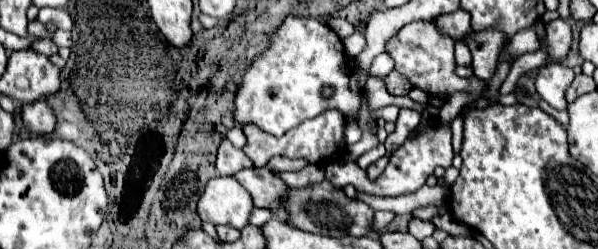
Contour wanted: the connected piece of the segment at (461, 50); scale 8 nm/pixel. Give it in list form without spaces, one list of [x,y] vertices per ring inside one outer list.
[[[455,42],[455,62],[457,66],[471,66],[471,52],[465,42]]]

